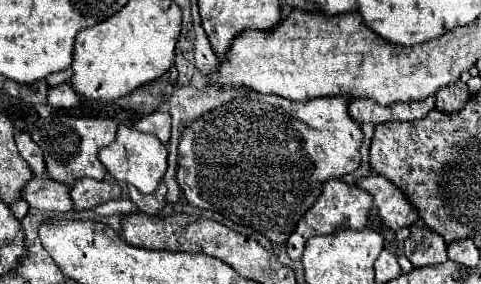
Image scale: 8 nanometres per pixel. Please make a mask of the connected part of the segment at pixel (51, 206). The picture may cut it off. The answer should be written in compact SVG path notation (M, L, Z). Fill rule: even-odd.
M32 179L24 189L20 199L24 199L32 209L52 211L52 213L66 213L72 209L70 201L70 187L56 183L52 179Z

